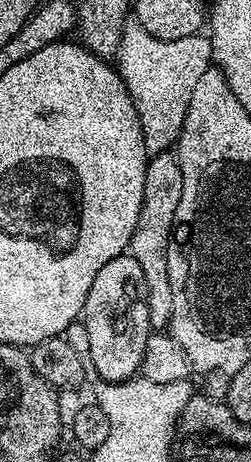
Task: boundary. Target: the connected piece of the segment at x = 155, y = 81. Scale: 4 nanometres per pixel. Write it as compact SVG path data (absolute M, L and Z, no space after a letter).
M132 19L122 31L114 61L134 103L134 111L138 111L146 151L149 155L169 152L180 139L194 86L213 64L211 40L204 35L186 39L158 39L150 35L150 31L146 31L139 21Z

